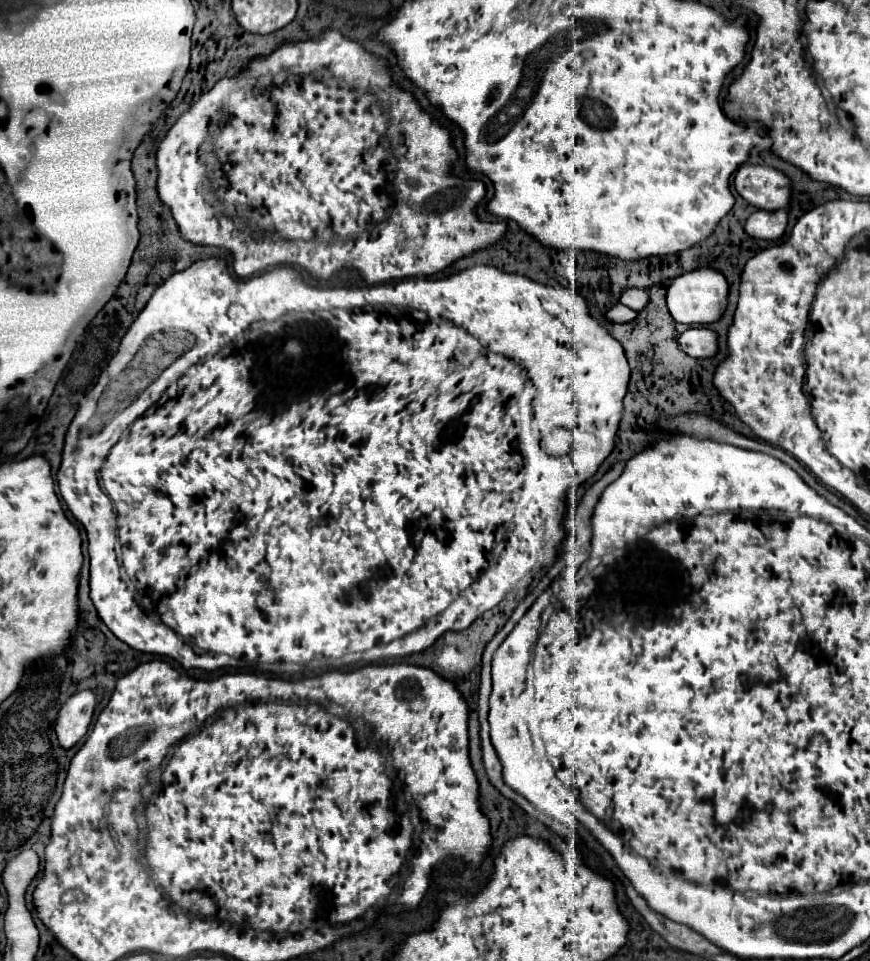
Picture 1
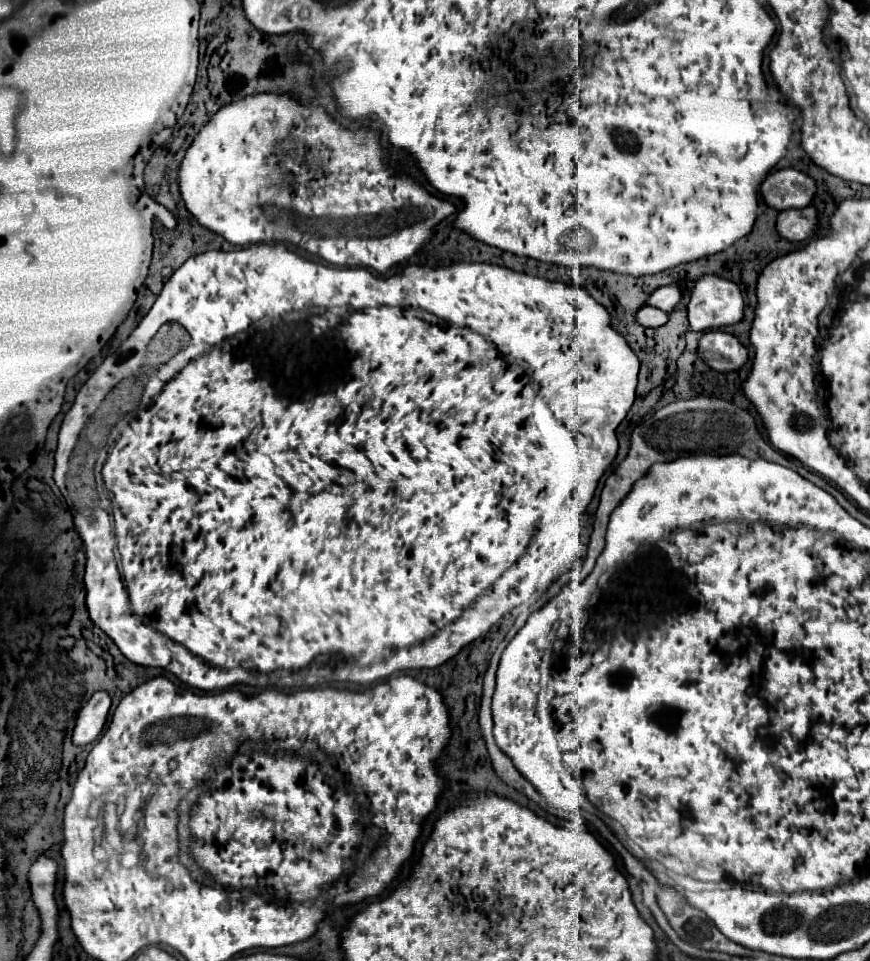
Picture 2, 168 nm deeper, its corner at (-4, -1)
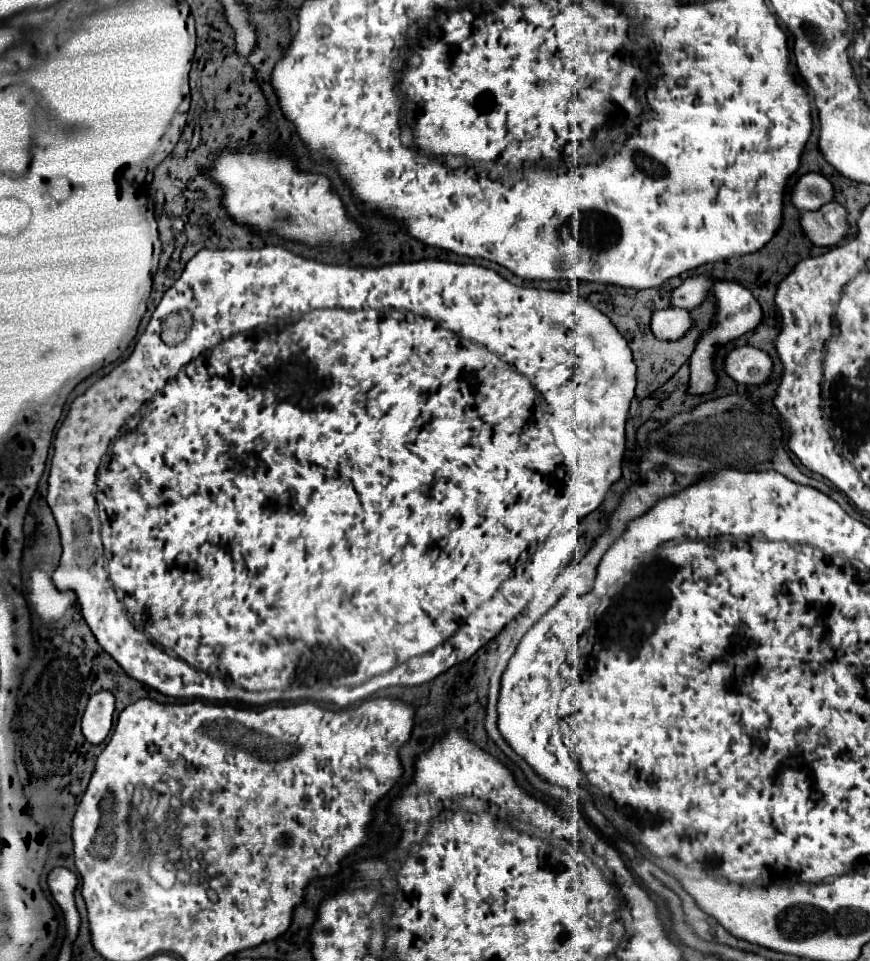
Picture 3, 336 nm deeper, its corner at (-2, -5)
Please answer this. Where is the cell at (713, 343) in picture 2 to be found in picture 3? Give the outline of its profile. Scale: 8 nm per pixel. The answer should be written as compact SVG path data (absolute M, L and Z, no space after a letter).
M734 347L724 359L724 371L736 383L760 385L772 371L772 359L754 347Z

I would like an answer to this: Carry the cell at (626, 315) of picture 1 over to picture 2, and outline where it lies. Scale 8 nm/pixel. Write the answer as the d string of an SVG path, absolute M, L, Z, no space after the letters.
M644 305L638 313L636 313L636 319L640 325L644 327L662 327L666 321L668 321L668 313L656 309L656 307L648 307Z

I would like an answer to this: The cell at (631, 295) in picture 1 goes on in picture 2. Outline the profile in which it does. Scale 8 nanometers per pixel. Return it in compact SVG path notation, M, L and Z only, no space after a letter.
M674 283L674 285L666 285L666 287L656 289L656 291L650 295L648 305L654 305L654 307L670 313L670 311L678 305L680 299L682 299L682 289L680 289L680 285Z

